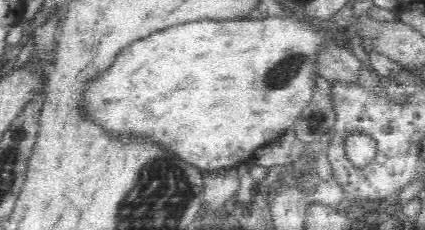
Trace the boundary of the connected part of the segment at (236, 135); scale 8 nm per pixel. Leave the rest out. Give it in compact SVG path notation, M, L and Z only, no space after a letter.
M269 17L267 19L249 20L242 18L220 21L201 20L201 22L177 24L173 28L165 28L165 30L153 32L153 34L141 38L141 40L131 42L127 48L117 52L117 56L111 62L111 66L103 74L95 76L93 80L89 80L85 84L83 98L81 98L81 110L83 110L85 118L91 120L95 126L103 128L111 140L119 140L123 144L137 142L137 140L153 142L159 148L173 152L175 157L181 158L183 162L187 162L187 164L197 168L197 171L203 176L216 175L216 172L237 168L246 158L253 156L256 148L265 147L271 140L281 137L285 130L297 120L301 110L305 108L305 104L309 102L309 98L313 94L313 91L311 91L311 78L316 74L315 69L313 69L315 50L317 50L317 46L321 42L329 41L329 39L323 39L322 35L306 23L307 20L301 20L297 17L286 17L285 19Z

